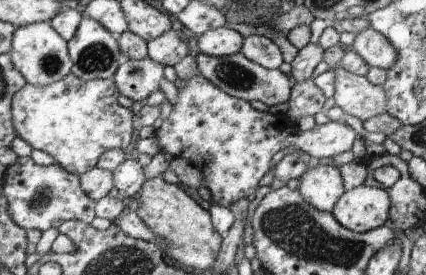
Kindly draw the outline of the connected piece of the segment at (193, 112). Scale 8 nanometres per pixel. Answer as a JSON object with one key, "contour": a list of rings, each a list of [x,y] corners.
{"contour":[[[200,73],[184,81],[184,87],[177,91],[177,103],[173,105],[170,116],[163,121],[155,135],[158,137],[160,151],[169,153],[174,158],[182,157],[191,163],[202,161],[197,164],[197,167],[202,172],[204,185],[211,191],[211,203],[214,206],[229,209],[234,201],[252,195],[260,177],[264,173],[269,173],[270,159],[275,157],[274,153],[276,151],[282,154],[292,147],[292,149],[300,150],[314,158],[332,157],[338,155],[338,153],[350,151],[352,142],[356,139],[357,134],[350,126],[332,120],[324,124],[316,124],[312,129],[305,132],[297,128],[297,123],[295,125],[292,125],[290,121],[280,123],[278,114],[260,113],[260,111],[252,109],[246,100],[235,98],[222,91],[221,88],[218,88]]]}

